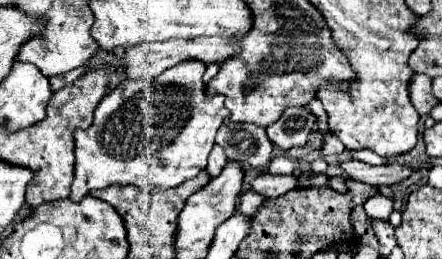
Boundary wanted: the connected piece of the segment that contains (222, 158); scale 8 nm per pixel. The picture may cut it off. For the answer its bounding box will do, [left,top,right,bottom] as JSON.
[208,146,228,178]

